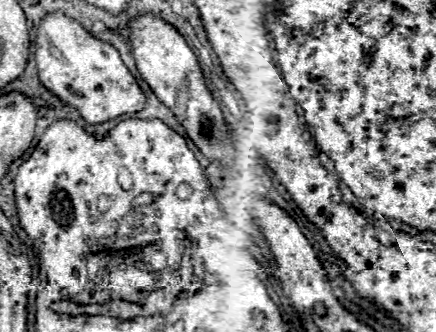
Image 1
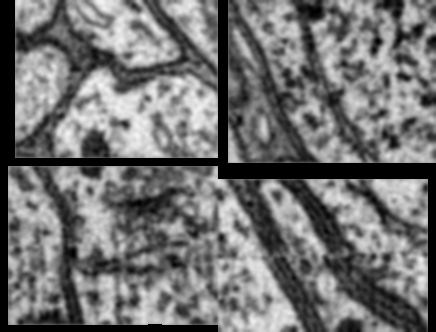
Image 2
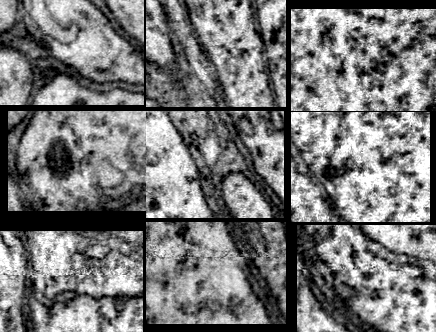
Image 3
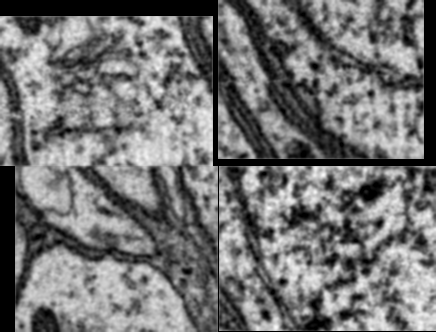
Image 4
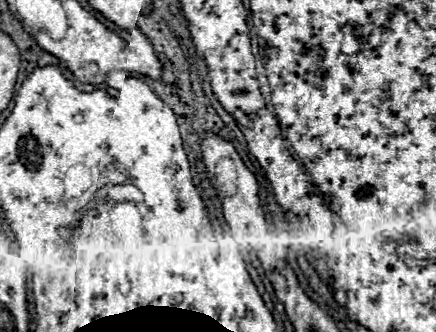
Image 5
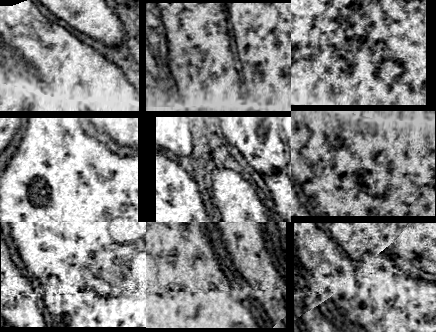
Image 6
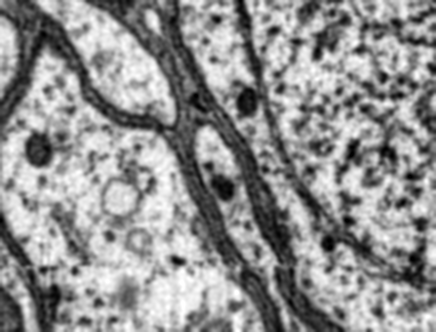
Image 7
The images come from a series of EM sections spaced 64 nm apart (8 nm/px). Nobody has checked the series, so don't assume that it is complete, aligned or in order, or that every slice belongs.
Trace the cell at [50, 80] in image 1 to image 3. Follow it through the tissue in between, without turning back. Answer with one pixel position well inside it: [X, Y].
[100, 55]

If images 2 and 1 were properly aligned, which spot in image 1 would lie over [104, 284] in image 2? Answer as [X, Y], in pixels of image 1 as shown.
[70, 327]

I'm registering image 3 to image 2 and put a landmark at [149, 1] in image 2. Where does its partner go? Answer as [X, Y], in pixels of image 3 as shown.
[110, 20]

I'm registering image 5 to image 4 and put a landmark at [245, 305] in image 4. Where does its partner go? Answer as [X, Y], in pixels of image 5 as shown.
[251, 130]

